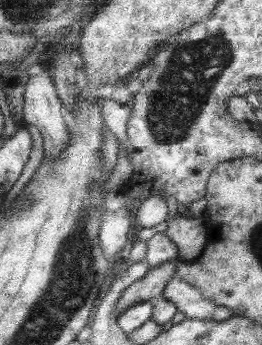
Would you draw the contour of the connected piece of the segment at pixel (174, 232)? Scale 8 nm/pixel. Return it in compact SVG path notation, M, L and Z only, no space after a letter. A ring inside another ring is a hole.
M178 213L167 218L164 234L175 244L180 261L193 262L206 241L206 229L200 217L181 216Z

